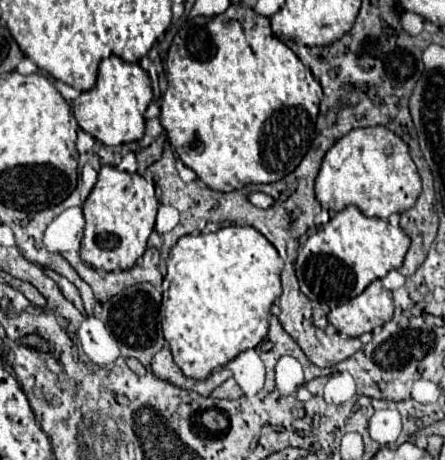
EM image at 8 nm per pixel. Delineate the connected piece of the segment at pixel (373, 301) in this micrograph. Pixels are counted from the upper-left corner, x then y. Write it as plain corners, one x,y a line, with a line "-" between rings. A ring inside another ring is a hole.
373,281
361,295
333,309
327,319
329,323
349,337
359,337
385,325
393,317
391,291
383,289
381,281

